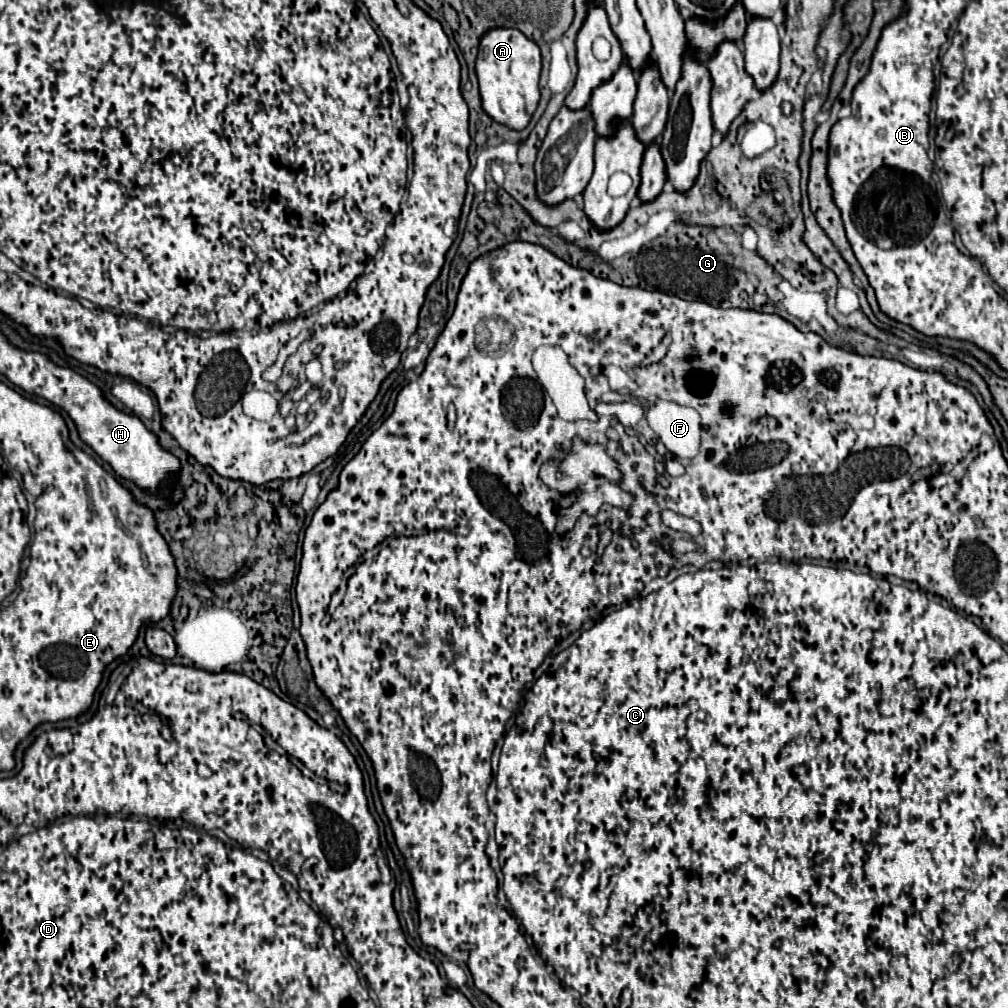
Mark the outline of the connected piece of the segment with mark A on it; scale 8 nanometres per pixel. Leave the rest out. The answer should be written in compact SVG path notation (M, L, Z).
M490 28L482 34L476 58L476 76L480 84L482 108L490 118L500 124L506 124L514 130L522 130L528 126L538 100L538 78L540 78L542 56L540 48L534 40L524 36L516 28Z

